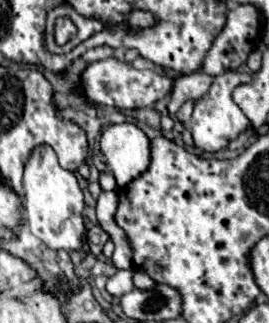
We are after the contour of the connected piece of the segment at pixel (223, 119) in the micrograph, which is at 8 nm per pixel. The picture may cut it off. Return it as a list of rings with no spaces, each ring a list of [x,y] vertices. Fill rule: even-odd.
[[[231,70],[227,74],[215,76],[211,88],[199,100],[195,100],[193,114],[191,114],[191,122],[189,122],[189,130],[191,130],[191,136],[193,136],[197,148],[203,148],[205,152],[223,150],[231,140],[235,140],[243,130],[247,130],[251,126],[249,118],[241,112],[241,108],[231,98],[231,92],[233,92],[235,86],[249,84],[251,80],[253,80],[251,74]]]

